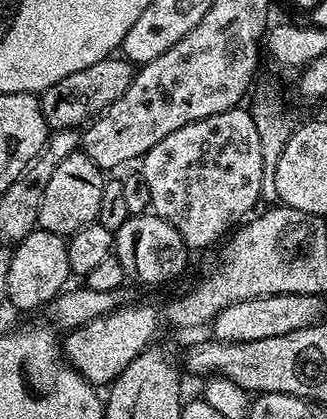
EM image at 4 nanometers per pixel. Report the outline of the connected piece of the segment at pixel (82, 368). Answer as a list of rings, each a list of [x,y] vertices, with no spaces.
[[[138,304],[135,308],[119,306],[106,316],[96,318],[79,328],[69,329],[64,336],[66,363],[90,384],[109,386],[125,370],[128,362],[135,360],[140,353],[151,347],[154,331],[158,328],[160,312],[152,305]]]

